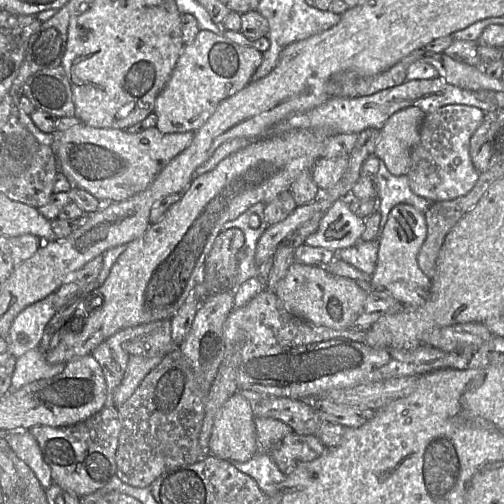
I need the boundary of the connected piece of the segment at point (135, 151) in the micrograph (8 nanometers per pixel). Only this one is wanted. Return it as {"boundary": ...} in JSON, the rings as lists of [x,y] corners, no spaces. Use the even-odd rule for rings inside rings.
{"boundary":[[[83,123],[63,132],[55,132],[51,145],[57,158],[59,171],[71,183],[71,189],[77,187],[93,195],[102,203],[126,200],[146,190],[160,171],[192,142],[194,132],[163,134],[156,127],[151,127],[137,134],[125,129],[95,128]]]}

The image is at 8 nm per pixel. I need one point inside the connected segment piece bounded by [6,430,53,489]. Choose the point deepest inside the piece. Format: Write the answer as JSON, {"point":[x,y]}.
{"point":[22,442]}

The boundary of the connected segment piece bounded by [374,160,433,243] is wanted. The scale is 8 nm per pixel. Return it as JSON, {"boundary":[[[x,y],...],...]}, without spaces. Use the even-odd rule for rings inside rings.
{"boundary":[[[381,160],[375,177],[378,181],[377,210],[381,214],[381,221],[377,237],[374,240],[376,243],[380,243],[380,237],[387,223],[389,213],[396,205],[409,204],[425,214],[433,203],[414,194],[410,188],[407,175],[395,176],[391,174]]]}

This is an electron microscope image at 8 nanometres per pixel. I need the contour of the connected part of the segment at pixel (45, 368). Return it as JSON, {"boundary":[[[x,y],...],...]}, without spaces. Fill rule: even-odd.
{"boundary":[[[35,347],[17,359],[11,375],[10,390],[18,390],[34,381],[51,378],[64,370],[66,363],[50,364],[46,360],[46,353]]]}

